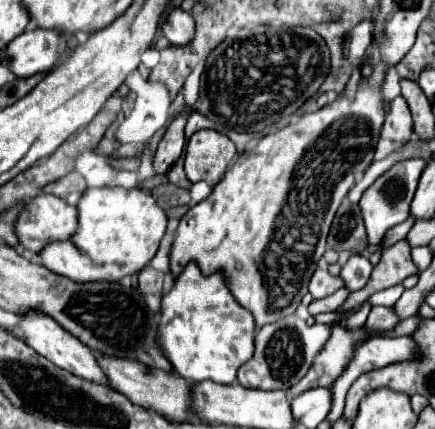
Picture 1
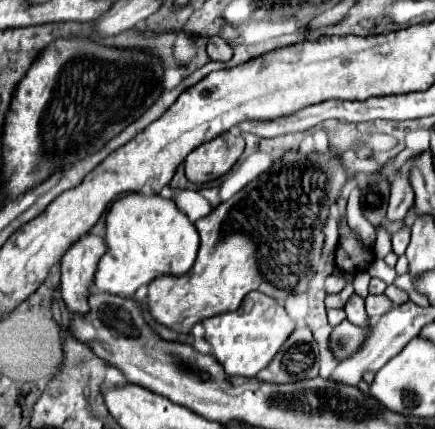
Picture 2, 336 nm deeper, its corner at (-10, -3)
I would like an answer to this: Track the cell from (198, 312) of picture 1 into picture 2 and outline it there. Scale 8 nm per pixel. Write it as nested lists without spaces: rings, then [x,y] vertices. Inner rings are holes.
[[[250,292],[236,312],[206,318],[202,320],[202,326],[206,328],[206,342],[214,348],[214,356],[224,366],[226,374],[248,378],[256,376],[262,368],[272,362],[284,340],[296,328],[294,320],[286,314],[284,306],[262,292]]]

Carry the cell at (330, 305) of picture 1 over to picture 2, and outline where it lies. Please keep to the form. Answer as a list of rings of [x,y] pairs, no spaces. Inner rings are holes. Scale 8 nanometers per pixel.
[[[380,294],[380,296],[368,296],[368,298],[366,298],[366,312],[368,312],[370,318],[380,318],[380,316],[382,316],[384,312],[388,312],[392,306],[394,306],[394,304],[392,304],[384,294]]]

